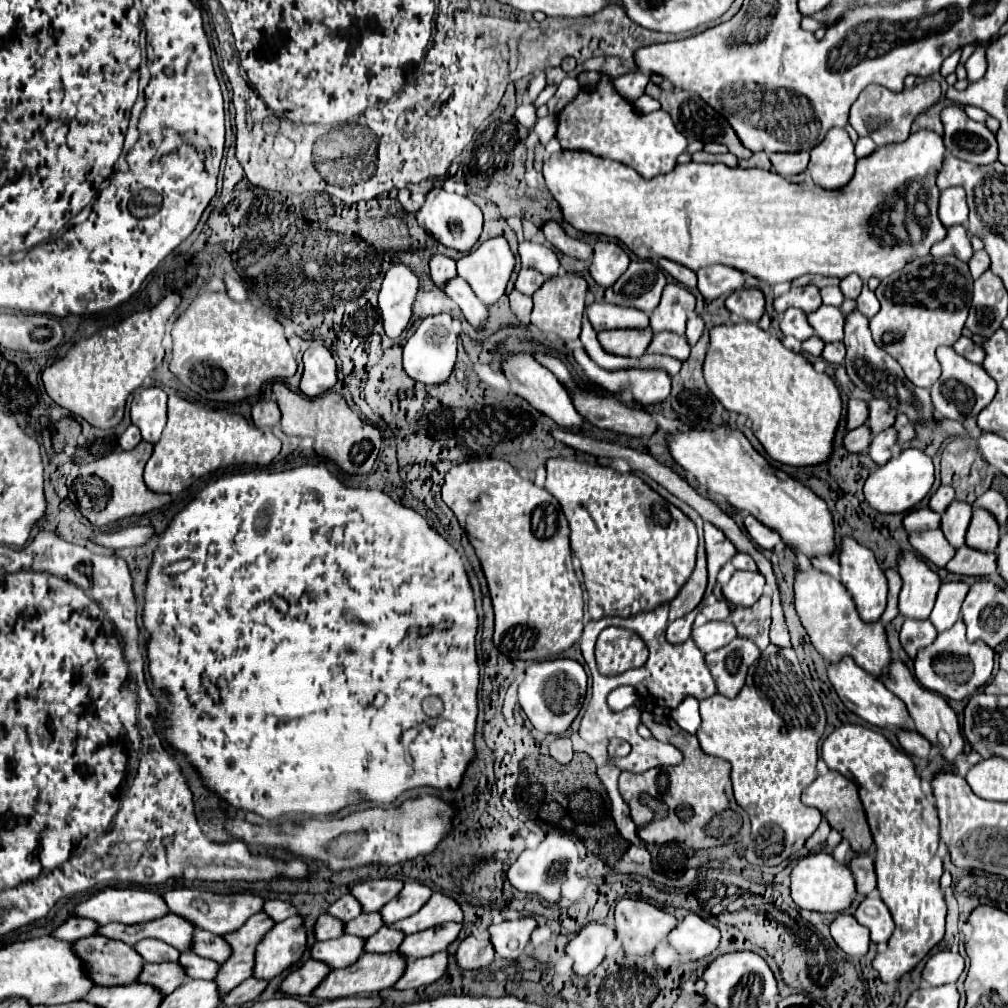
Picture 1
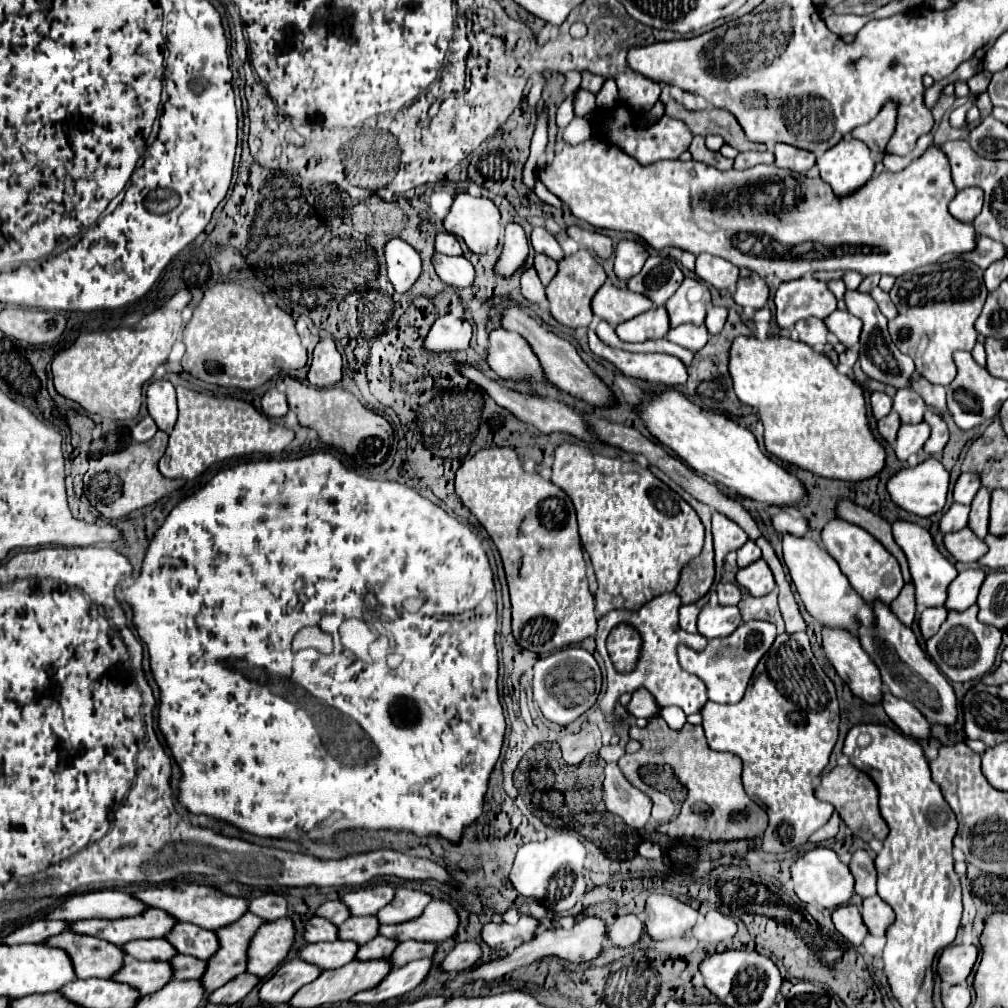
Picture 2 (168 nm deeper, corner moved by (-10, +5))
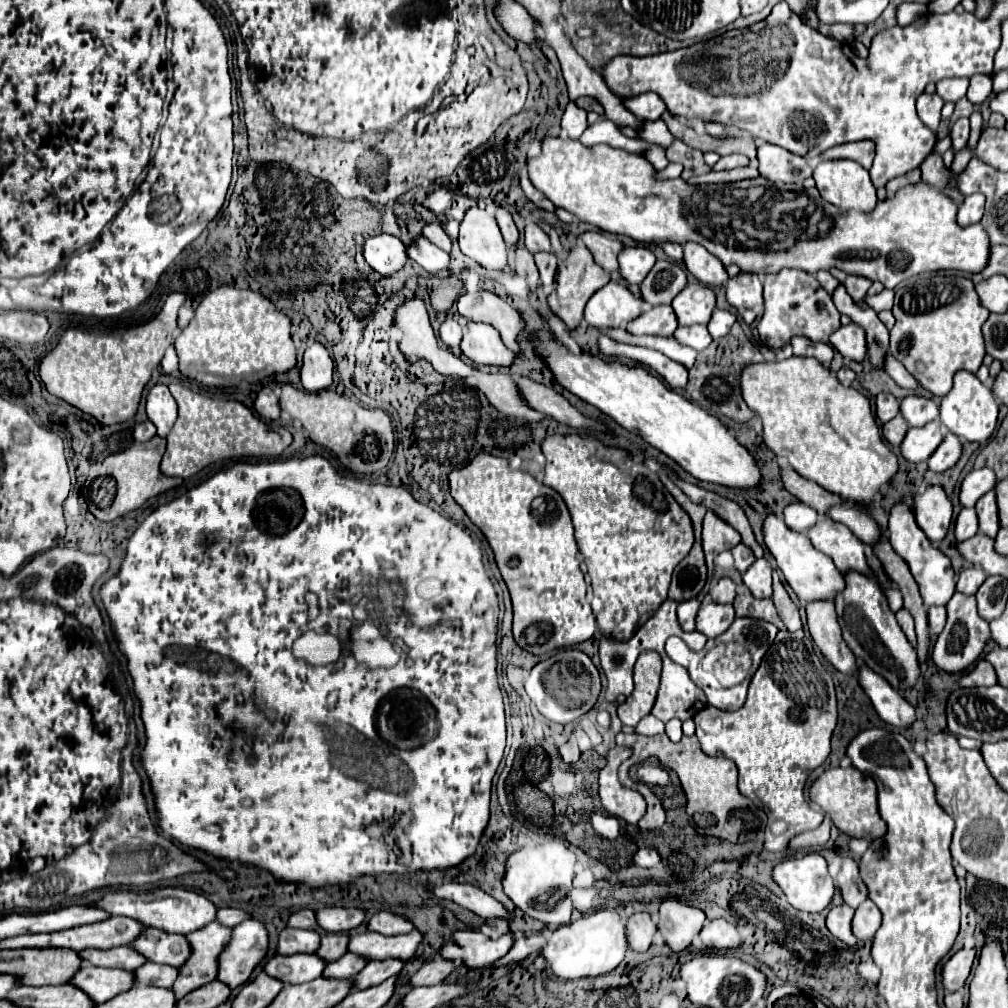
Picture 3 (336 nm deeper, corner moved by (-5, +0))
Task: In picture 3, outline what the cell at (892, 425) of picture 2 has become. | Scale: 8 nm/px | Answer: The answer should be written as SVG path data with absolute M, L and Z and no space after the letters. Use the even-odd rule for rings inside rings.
M900 415L882 425L882 435L892 447L898 447L902 443L906 431L908 431L908 425L906 425L906 421L902 421Z

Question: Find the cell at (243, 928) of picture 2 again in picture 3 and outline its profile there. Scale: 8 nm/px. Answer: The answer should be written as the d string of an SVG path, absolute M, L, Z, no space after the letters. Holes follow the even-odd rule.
M218 921L188 935L192 945L190 959L180 967L180 975L172 987L176 999L182 999L190 991L218 979L218 957L230 943L232 927L218 925Z

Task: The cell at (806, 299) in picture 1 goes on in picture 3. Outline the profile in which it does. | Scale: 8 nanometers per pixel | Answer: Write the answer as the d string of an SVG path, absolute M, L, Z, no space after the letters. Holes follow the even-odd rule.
M782 269L766 275L764 281L764 315L758 323L758 333L764 345L778 349L790 343L790 337L804 335L812 341L822 341L840 327L840 313L830 295L818 285L816 277L800 269Z

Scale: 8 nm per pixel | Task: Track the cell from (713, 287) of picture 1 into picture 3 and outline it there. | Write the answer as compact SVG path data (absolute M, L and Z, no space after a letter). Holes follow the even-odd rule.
M698 243L684 245L684 265L700 283L704 283L708 287L722 287L728 281L728 273L724 269L722 261L718 257L710 255Z

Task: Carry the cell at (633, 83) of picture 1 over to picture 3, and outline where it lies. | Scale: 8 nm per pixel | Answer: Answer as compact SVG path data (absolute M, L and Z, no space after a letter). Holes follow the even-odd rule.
M640 93L638 97L624 97L622 101L626 109L630 109L630 113L638 113L638 117L650 121L660 119L660 115L666 109L664 101L656 93Z

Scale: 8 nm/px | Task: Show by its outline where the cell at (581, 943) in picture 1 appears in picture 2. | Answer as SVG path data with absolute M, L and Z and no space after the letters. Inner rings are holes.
M635 914L621 916L621 920L615 922L615 926L609 930L611 940L621 948L633 946L641 938L641 934L643 934L643 922Z

